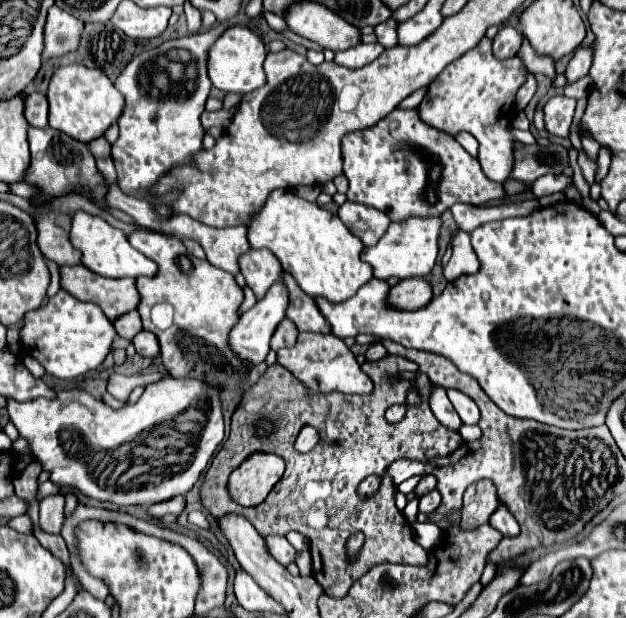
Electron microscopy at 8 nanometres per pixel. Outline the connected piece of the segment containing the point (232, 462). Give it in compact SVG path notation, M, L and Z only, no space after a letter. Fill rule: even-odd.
M385 356L377 362L365 362L361 368L373 380L371 394L349 396L331 392L323 396L309 394L309 390L305 390L279 364L269 366L257 384L245 388L231 418L231 434L215 454L201 488L203 506L213 518L219 518L221 514L241 514L261 536L285 536L291 530L301 532L309 540L315 578L323 586L323 592L333 598L343 598L351 584L375 564L427 564L427 552L415 542L411 524L395 508L395 486L391 476L387 476L387 468L397 458L431 460L435 456L449 456L463 442L455 430L441 426L431 414L425 398L425 390L431 390L431 382L423 372L419 372L415 362L401 356ZM401 370L417 374L415 384L419 388L421 402L417 406L407 406L401 422L389 424L385 422L387 406L403 404L409 390L409 380L389 378L389 374ZM303 426L313 426L321 438L321 442L307 454L299 454L293 448L293 442ZM255 452L275 452L285 458L287 468L263 504L245 508L233 502L227 480L239 462ZM373 474L381 476L379 490L369 498L359 496L359 484ZM355 532L365 534L365 544L357 562L349 564L345 560L345 540Z

